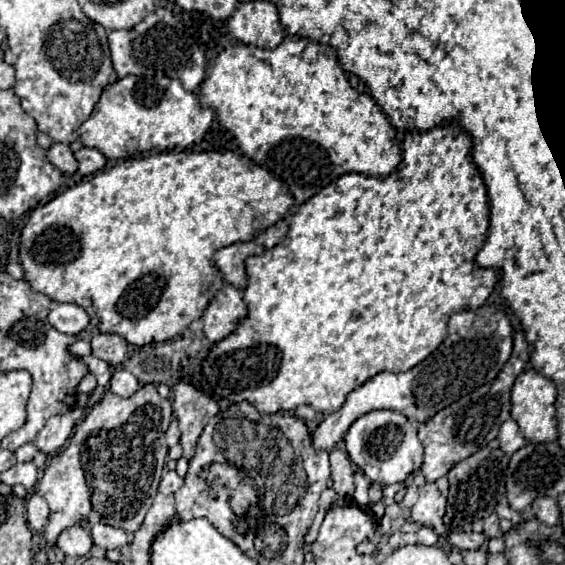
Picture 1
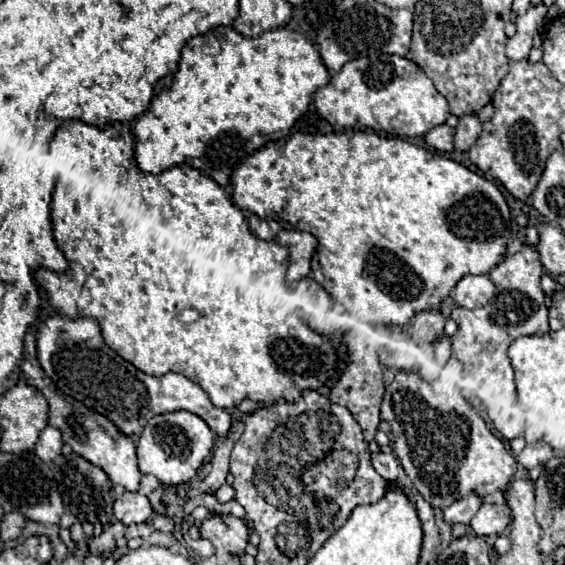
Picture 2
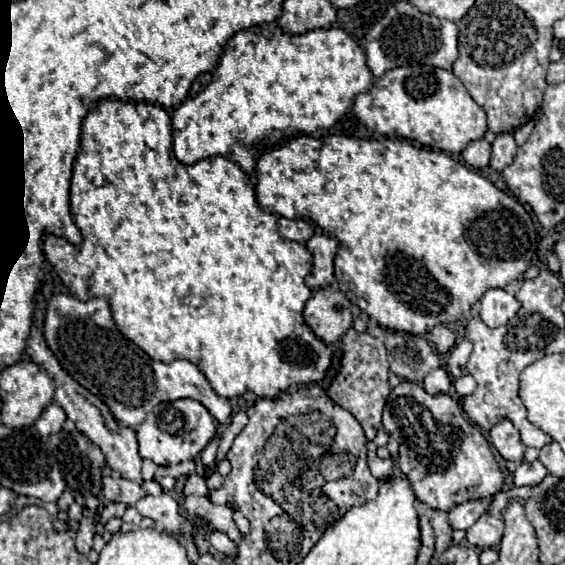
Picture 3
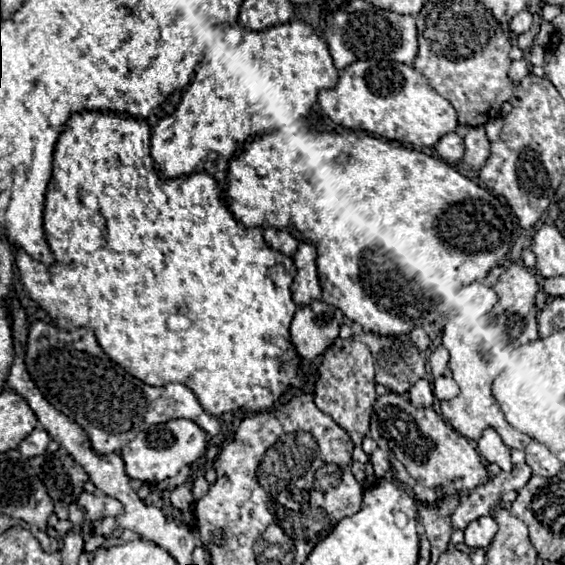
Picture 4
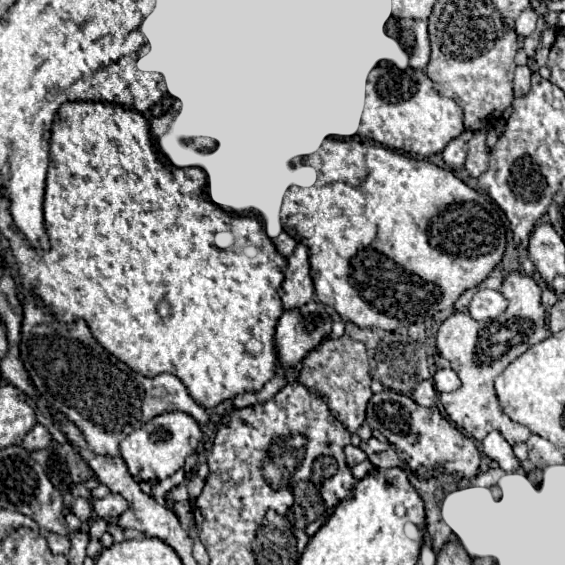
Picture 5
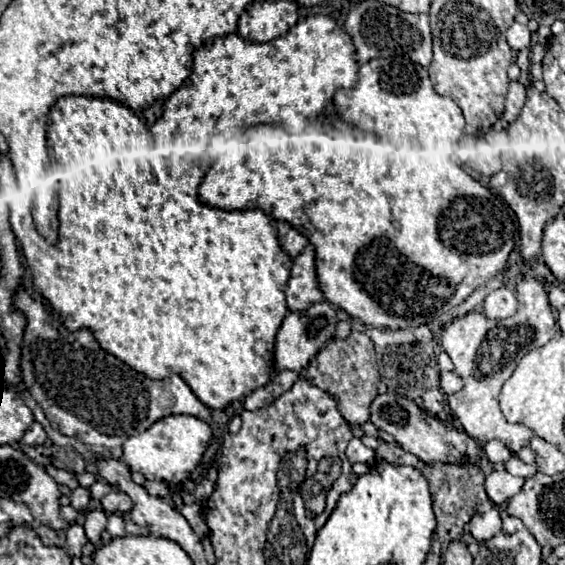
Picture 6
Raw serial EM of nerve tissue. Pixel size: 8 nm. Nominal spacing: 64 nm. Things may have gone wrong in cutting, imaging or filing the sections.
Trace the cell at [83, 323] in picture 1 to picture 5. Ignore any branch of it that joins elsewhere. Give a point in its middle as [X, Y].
[485, 305]

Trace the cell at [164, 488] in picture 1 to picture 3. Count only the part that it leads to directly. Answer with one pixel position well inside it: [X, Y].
[383, 469]

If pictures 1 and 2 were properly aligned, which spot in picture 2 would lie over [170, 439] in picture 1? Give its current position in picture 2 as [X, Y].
[387, 426]

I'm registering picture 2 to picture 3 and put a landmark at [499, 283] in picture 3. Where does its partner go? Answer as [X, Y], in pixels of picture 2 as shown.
[476, 264]

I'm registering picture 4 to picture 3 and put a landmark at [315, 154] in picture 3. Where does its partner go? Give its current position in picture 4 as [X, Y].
[291, 159]

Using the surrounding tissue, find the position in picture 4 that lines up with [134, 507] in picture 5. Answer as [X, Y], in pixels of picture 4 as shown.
[130, 507]

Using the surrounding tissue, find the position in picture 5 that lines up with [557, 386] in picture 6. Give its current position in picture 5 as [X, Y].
[549, 382]

